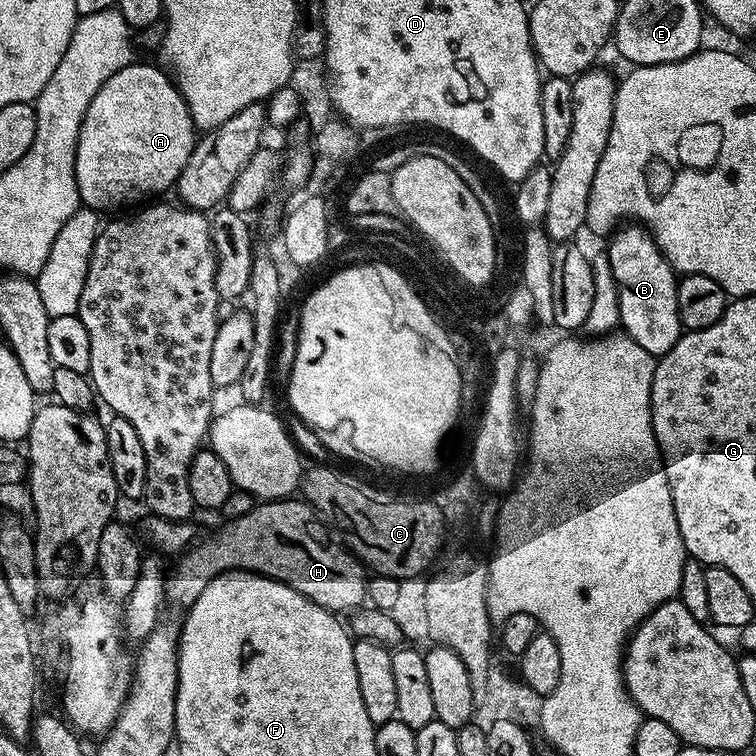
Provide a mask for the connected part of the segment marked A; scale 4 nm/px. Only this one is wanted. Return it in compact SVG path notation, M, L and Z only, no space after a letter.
M133 62L131 64L127 64L125 68L119 68L119 70L110 78L106 78L106 83L102 85L102 90L98 90L98 94L94 94L94 102L90 102L90 106L86 106L86 118L82 118L82 130L78 134L78 150L76 151L76 181L78 182L78 194L80 195L81 205L85 208L90 208L95 211L97 214L105 214L104 212L112 212L115 208L124 208L127 204L136 204L139 205L141 202L151 201L153 198L151 196L156 196L159 192L164 192L173 187L175 185L176 179L178 178L178 174L182 174L182 166L186 166L186 158L190 158L190 154L194 150L194 146L196 145L196 141L198 139L198 129L195 124L192 122L192 115L190 114L190 110L186 106L186 102L182 98L182 94L176 88L176 82L172 79L171 75L163 67L157 66L155 68L152 64L139 64L139 62Z

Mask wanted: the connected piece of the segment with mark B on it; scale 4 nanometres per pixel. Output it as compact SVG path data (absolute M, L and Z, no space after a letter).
M620 226L611 233L606 244L610 258L610 270L614 274L614 282L618 286L618 306L620 307L620 323L625 336L629 336L642 350L651 356L662 357L677 344L682 335L678 318L678 283L677 273L670 261L660 253L660 248L653 240L651 232L643 226Z

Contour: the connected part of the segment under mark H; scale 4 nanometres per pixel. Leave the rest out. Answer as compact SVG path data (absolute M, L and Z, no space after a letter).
M303 499L257 503L244 516L229 520L223 526L225 528L218 529L213 536L193 543L173 563L177 563L173 568L171 565L164 581L167 607L191 608L198 594L223 572L256 572L269 576L333 614L351 613L367 601L369 577L364 565L334 538L320 513Z

